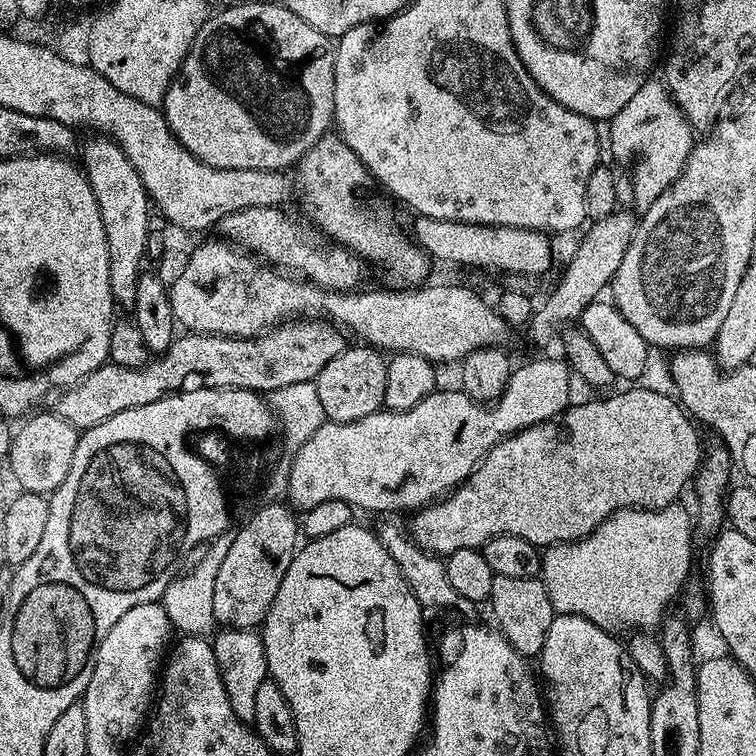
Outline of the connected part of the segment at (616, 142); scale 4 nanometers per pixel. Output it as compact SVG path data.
M650 78L642 90L638 90L638 94L634 94L622 110L618 110L607 128L606 144L612 147L613 158L620 164L632 164L630 175L636 199L634 208L637 213L643 214L658 194L662 194L662 190L669 188L682 174L692 153L693 125L689 124L688 117L673 100L667 85L659 79Z

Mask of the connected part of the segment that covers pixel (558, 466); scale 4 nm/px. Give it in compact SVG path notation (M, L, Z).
M640 386L629 387L629 392L613 391L608 394L613 396L605 400L573 403L556 419L538 422L497 442L451 494L411 513L410 535L417 546L447 558L454 550L483 549L490 538L502 534L526 538L526 542L537 546L568 544L588 536L623 508L659 510L677 503L684 487L693 483L700 469L705 445L700 445L700 432L693 417L671 395L636 387Z

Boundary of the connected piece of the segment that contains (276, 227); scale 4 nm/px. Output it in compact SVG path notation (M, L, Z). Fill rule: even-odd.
M250 206L250 210L226 214L226 218L222 218L218 225L219 235L285 273L307 278L327 292L351 292L363 285L360 283L367 278L370 268L352 249L343 248L315 227L307 228L306 225L283 216L280 211L279 207Z

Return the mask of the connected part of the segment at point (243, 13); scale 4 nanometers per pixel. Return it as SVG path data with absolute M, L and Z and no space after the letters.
M272 2L272 4L236 4L233 8L224 8L217 16L216 13L209 15L198 30L182 66L177 70L176 77L173 78L172 85L168 87L168 93L164 96L162 105L164 121L170 126L170 130L176 135L178 142L186 150L190 150L190 154L194 154L199 160L215 168L270 170L271 172L291 169L299 164L301 158L333 127L335 61L336 49L333 41L326 34L314 30L314 26L310 26L310 22L302 22L302 18L298 18L298 14L286 10L279 2Z

